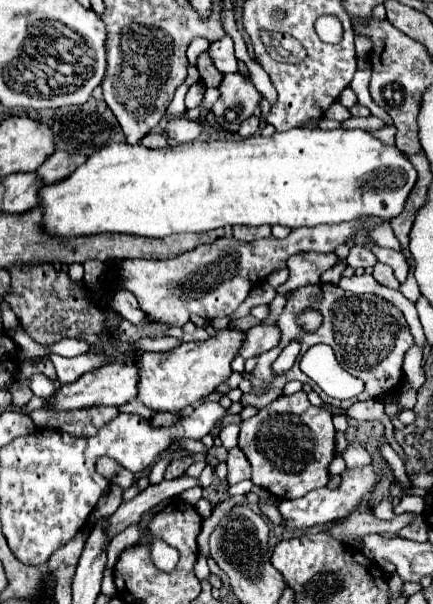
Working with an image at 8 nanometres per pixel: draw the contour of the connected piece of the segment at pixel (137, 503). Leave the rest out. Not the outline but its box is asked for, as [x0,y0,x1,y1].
[105,476,197,542]

